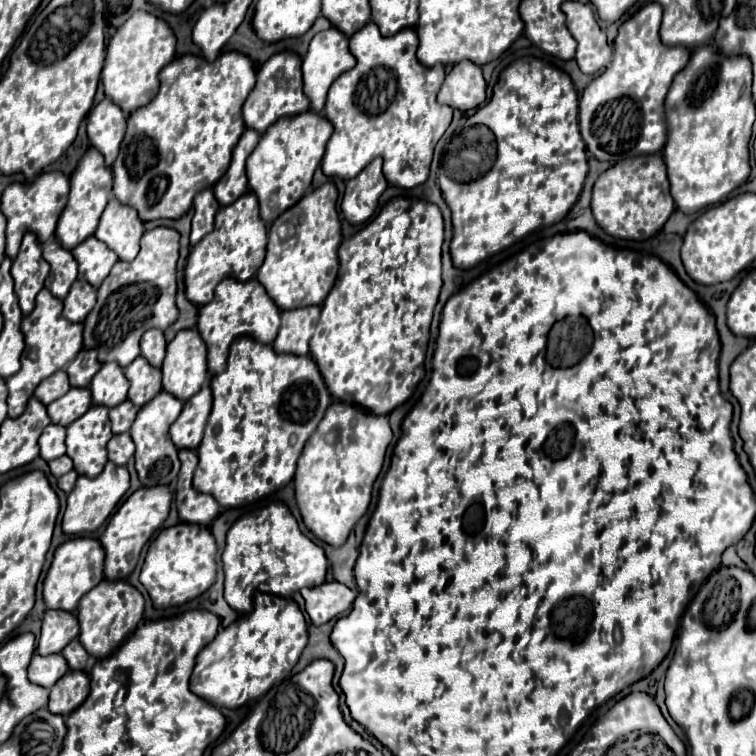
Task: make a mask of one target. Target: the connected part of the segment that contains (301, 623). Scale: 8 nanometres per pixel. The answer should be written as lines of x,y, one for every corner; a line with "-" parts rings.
256,592
254,610
240,616
204,646
196,658
190,690
216,708
240,708
290,676
308,642
306,620
290,598

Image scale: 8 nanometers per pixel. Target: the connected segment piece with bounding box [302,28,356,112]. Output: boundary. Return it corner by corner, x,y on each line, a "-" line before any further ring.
328,28
324,32
318,32
312,38
308,54
304,56
304,62
302,62
302,74
304,74
304,92
310,98
314,112
322,112
330,84
342,72
346,72
346,70
350,70
354,66
356,66
356,58
348,50
348,38
338,28

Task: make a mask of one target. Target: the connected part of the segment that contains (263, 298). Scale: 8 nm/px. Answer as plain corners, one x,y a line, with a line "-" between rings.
226,278
216,286
214,300
200,308
200,318
196,328
208,348
208,370
210,374
218,374
227,366
230,342
236,336
248,336
262,344
274,342
280,328
280,308
270,300
270,296
262,288
262,284
258,284
256,278
248,282

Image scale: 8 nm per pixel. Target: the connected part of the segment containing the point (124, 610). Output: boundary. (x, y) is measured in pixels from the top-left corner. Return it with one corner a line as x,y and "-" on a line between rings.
102,580
96,588
92,588
86,596
82,596
78,604
78,622
80,622
80,636
82,646
90,656
106,658
112,650
116,650
138,626
144,614
144,598
142,594
128,582
118,580

